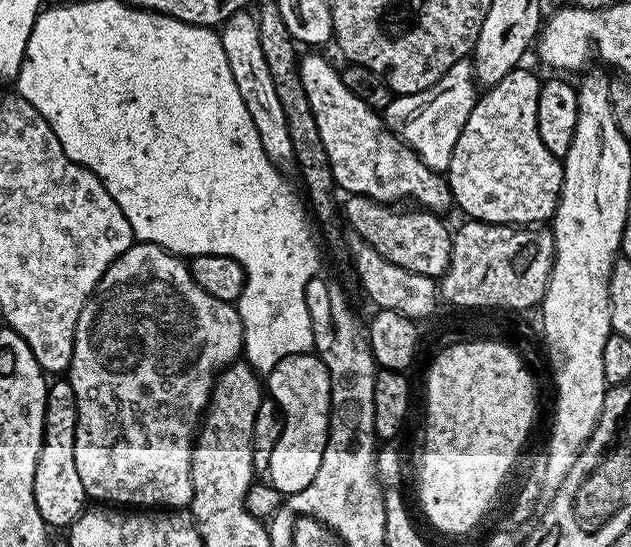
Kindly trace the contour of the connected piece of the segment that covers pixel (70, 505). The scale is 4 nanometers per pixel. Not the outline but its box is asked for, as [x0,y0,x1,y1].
[33,378,89,529]

